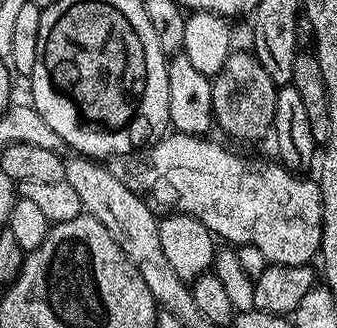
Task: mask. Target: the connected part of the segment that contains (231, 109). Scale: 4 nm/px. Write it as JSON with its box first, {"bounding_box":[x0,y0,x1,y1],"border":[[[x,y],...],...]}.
{"bounding_box":[212,51,278,139],"border":[[[231,51],[220,73],[212,79],[212,103],[215,124],[236,139],[258,139],[271,130],[275,117],[278,85],[249,51]]]}

